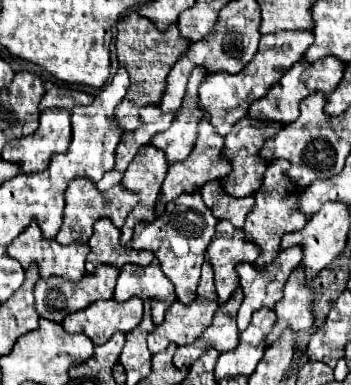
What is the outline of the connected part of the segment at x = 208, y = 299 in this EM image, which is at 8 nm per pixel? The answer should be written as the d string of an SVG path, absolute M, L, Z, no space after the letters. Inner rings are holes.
M210 262L202 264L202 278L200 278L200 286L198 286L198 298L190 304L182 304L182 302L174 302L168 310L166 310L166 318L160 326L156 326L150 336L148 336L148 346L152 354L162 352L170 342L176 342L178 346L184 344L192 344L202 330L206 330L206 326L210 326L214 312L218 310L218 298L216 298L216 290L214 290L214 270L210 266Z

